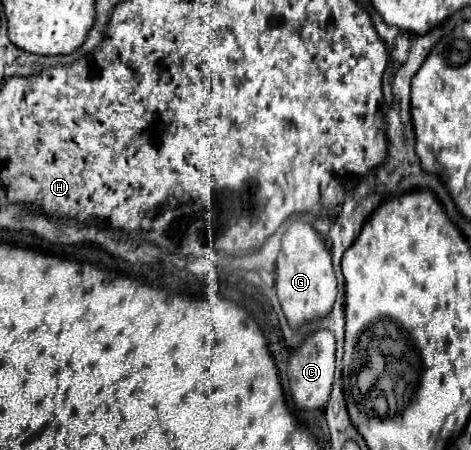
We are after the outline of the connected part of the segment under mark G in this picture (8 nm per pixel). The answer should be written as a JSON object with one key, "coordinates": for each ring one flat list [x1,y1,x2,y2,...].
{"coordinates":[[293,220,287,228,287,232,281,238,281,250,277,258,277,296,283,308,285,318,289,320,289,326,295,330,307,320,325,316,337,294,337,278,333,272,333,260,331,260,331,250,327,248,325,240,321,234,307,222,303,220]]}

